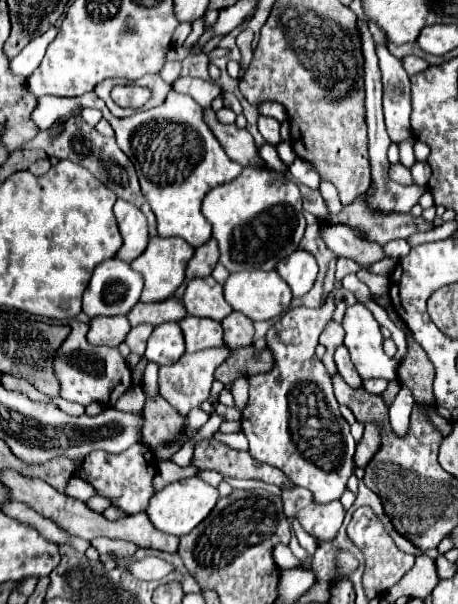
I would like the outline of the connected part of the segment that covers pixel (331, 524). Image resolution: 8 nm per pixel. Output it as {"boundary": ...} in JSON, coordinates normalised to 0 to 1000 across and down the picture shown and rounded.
{"boundary":[[[648,803],[635,810],[614,810],[614,826],[622,853],[644,856],[657,873],[692,896],[731,892],[753,856],[740,829],[723,829],[714,836],[679,836],[679,816]]]}

